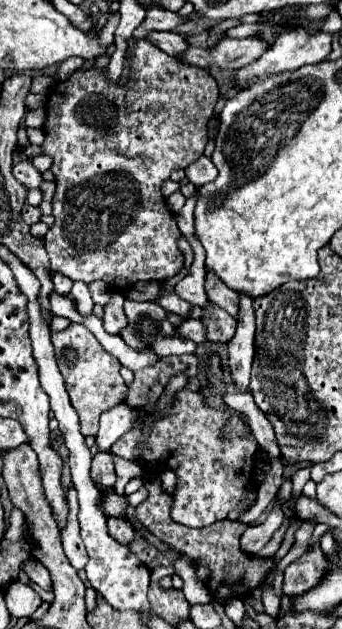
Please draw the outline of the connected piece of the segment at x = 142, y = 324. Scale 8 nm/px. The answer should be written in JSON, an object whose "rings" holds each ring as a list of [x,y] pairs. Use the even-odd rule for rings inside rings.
{"rings":[[[125,298],[127,328],[121,330],[123,340],[131,348],[153,348],[159,358],[171,354],[193,354],[197,344],[185,338],[165,338],[159,334],[159,304],[157,302],[135,302]]]}

